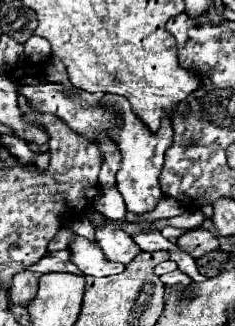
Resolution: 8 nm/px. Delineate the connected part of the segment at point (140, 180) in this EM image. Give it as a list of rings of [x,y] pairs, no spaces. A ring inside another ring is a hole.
[[[103,94],[103,104],[115,104],[119,108],[119,132],[115,132],[115,144],[111,140],[103,140],[103,144],[97,144],[103,154],[103,166],[99,170],[99,184],[101,186],[115,186],[115,174],[117,174],[117,190],[121,192],[127,210],[133,210],[137,214],[145,214],[157,206],[163,192],[159,188],[159,174],[163,168],[163,156],[165,150],[173,142],[173,128],[169,114],[163,114],[161,126],[157,132],[151,132],[143,120],[135,116],[125,96],[115,94]],[[119,148],[119,150],[117,150]],[[121,152],[121,154],[119,154]],[[121,164],[121,166],[119,166]]]

